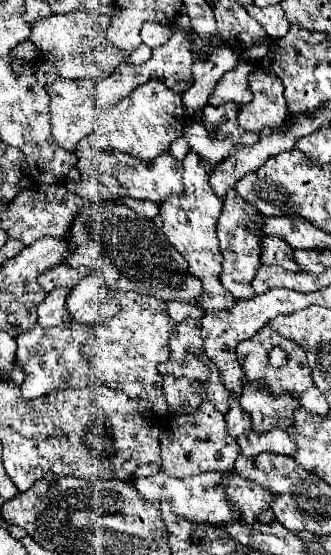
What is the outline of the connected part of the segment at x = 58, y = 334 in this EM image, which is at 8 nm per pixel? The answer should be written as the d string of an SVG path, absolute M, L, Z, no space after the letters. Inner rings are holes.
M65 322L53 328L33 326L31 330L19 334L17 340L17 360L27 370L27 378L21 384L21 396L25 400L35 400L53 390L67 388L67 378L71 388L85 388L89 384L87 362L83 358L83 342L87 340L91 326L79 326L77 322Z

